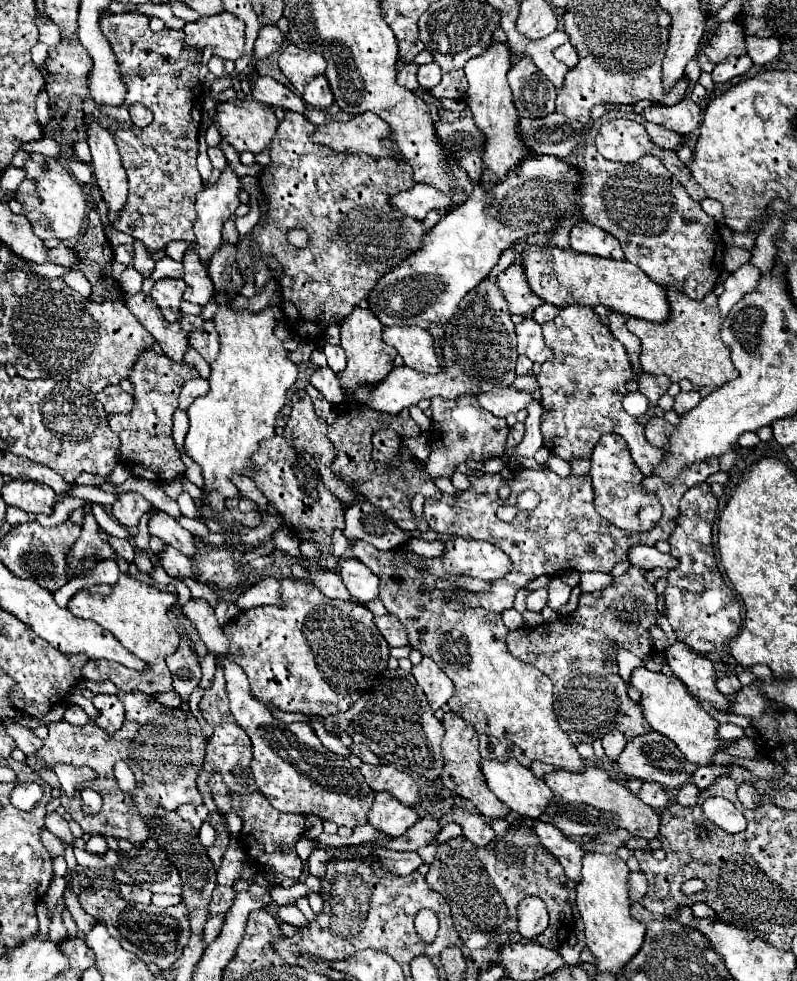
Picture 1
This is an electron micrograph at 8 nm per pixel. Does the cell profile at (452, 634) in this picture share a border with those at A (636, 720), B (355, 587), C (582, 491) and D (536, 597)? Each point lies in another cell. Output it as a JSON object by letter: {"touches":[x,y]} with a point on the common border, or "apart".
{"A":{"touches":[551,683]},"B":{"touches":[370,570]},"C":{"touches":[470,607]},"D":"apart"}

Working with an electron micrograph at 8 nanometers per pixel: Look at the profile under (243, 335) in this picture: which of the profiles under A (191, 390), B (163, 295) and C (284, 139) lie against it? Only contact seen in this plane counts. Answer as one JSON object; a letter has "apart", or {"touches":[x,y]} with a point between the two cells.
{"A":{"touches":[200,395]},"B":"apart","C":{"touches":[282,311]}}

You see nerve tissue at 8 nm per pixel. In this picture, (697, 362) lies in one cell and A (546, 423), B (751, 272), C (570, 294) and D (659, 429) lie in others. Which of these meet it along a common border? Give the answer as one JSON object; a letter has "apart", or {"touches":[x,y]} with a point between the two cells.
{"A":{"touches":[659,374]},"B":{"touches":[718,309]},"C":{"touches":[652,321]},"D":"apart"}

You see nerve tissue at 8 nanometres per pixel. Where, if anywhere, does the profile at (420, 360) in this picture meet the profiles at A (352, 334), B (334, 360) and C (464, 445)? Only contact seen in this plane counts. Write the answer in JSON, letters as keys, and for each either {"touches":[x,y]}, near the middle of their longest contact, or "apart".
{"A":{"touches":[386,343]},"B":"apart","C":"apart"}

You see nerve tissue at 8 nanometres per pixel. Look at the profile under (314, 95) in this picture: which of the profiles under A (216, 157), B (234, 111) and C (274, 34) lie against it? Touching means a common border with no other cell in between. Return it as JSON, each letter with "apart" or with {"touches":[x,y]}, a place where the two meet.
{"A":"apart","B":"apart","C":"apart"}

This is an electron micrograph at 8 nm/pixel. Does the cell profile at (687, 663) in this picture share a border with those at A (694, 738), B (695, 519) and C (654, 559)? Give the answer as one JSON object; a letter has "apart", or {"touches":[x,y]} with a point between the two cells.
{"A":{"touches":[687,688]},"B":{"touches":[689,646]},"C":"apart"}

